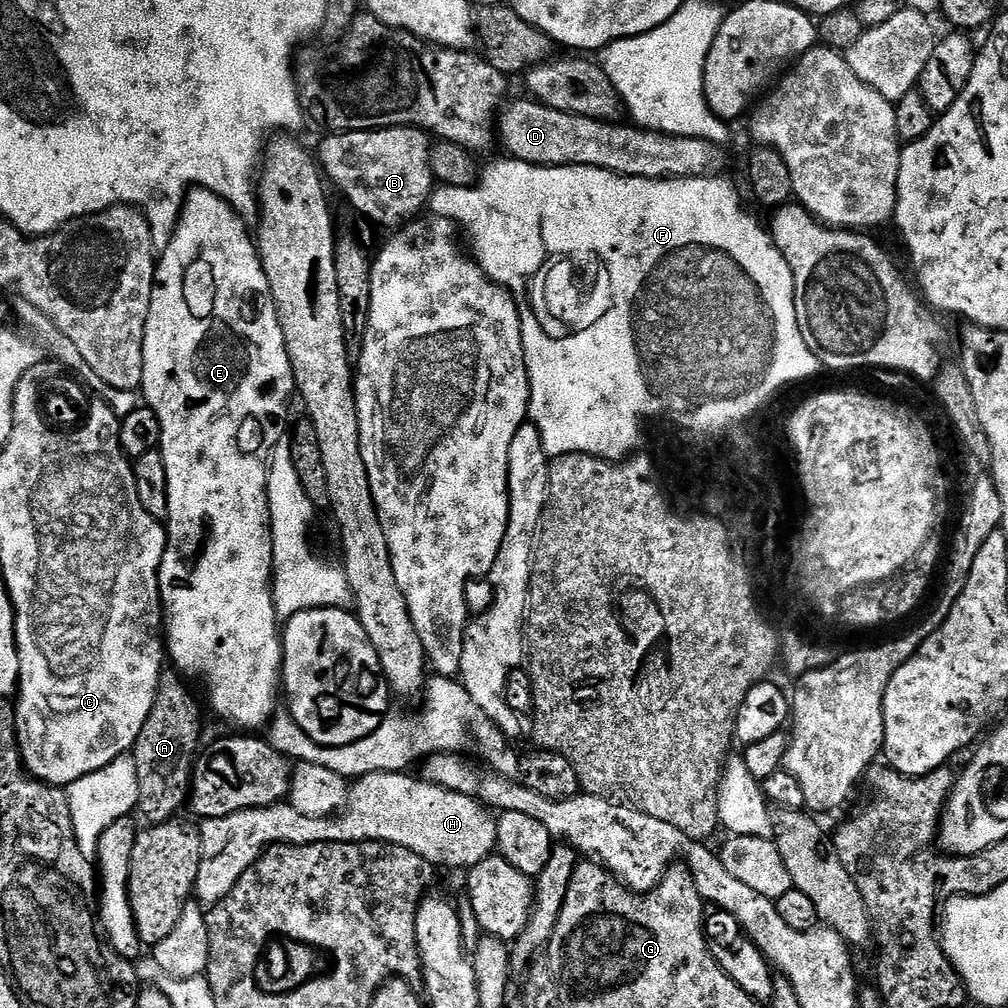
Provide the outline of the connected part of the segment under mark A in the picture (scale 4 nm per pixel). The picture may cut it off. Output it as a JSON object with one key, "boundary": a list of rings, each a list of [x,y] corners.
{"boundary":[[[168,670],[161,675],[150,718],[146,718],[146,726],[142,726],[142,734],[138,734],[136,739],[134,759],[138,770],[138,812],[148,819],[149,825],[167,824],[183,804],[185,807],[190,796],[193,773],[190,765],[197,755],[196,743],[200,740],[200,708],[188,693],[187,686],[175,671]]]}

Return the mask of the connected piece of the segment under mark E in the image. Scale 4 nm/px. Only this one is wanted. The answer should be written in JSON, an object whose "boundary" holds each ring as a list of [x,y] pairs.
{"boundary":[[[193,187],[185,196],[184,207],[180,210],[180,218],[172,231],[170,242],[158,256],[156,281],[153,284],[153,296],[150,298],[149,316],[145,322],[141,382],[143,403],[152,408],[154,414],[158,414],[158,422],[162,426],[158,456],[168,483],[168,545],[160,563],[160,605],[164,608],[163,635],[166,637],[166,652],[171,663],[172,660],[176,663],[175,671],[181,677],[189,681],[197,680],[204,687],[214,715],[221,716],[228,724],[237,724],[240,727],[237,729],[256,730],[252,728],[260,728],[268,719],[273,719],[276,692],[278,696],[278,689],[282,684],[282,628],[278,623],[272,597],[272,519],[268,505],[268,465],[272,453],[276,451],[276,445],[285,439],[286,429],[289,427],[288,399],[296,392],[296,379],[292,373],[292,363],[288,357],[286,342],[282,338],[282,326],[278,322],[274,298],[266,282],[260,253],[243,223],[245,221],[238,213],[222,197],[210,190]]]}

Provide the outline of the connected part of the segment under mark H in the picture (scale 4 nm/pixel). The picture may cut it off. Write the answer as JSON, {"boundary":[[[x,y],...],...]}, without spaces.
{"boundary":[[[374,772],[359,777],[351,785],[346,807],[333,816],[311,816],[294,810],[290,802],[271,804],[265,808],[247,808],[222,818],[204,820],[200,830],[200,865],[196,878],[195,899],[201,905],[211,906],[220,903],[232,893],[238,878],[254,866],[254,862],[264,855],[274,844],[317,844],[318,842],[346,842],[359,844],[362,840],[381,840],[384,844],[397,844],[434,866],[443,862],[448,868],[471,870],[478,862],[497,851],[496,820],[487,807],[475,796],[456,793],[432,784],[423,778],[415,780],[408,772]]]}

